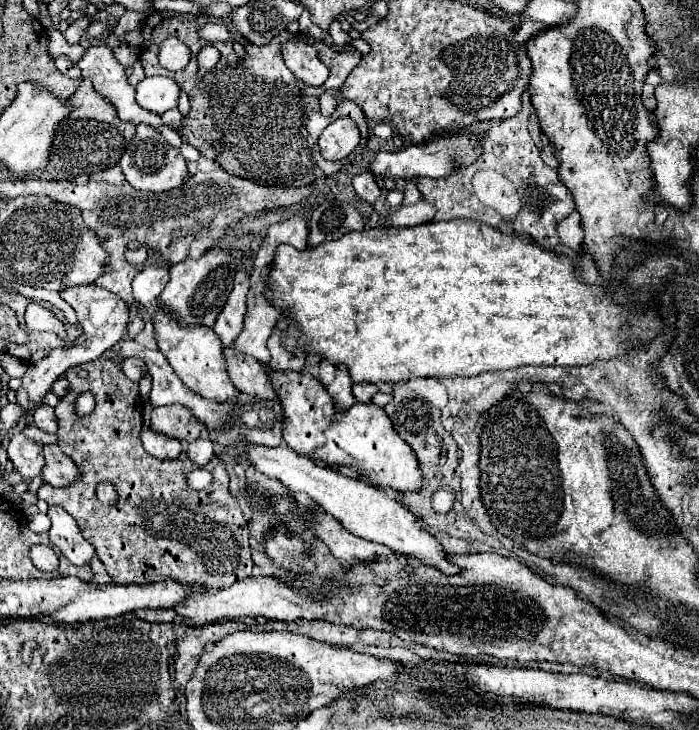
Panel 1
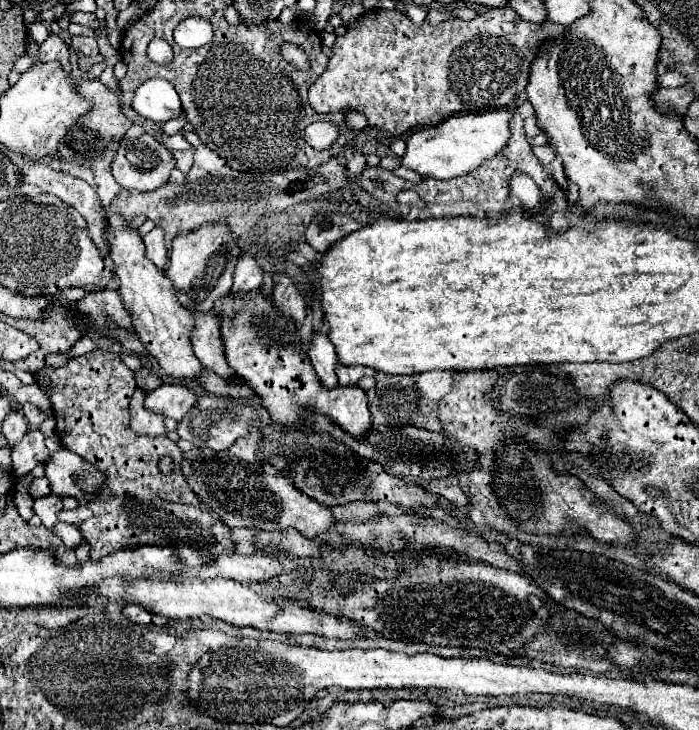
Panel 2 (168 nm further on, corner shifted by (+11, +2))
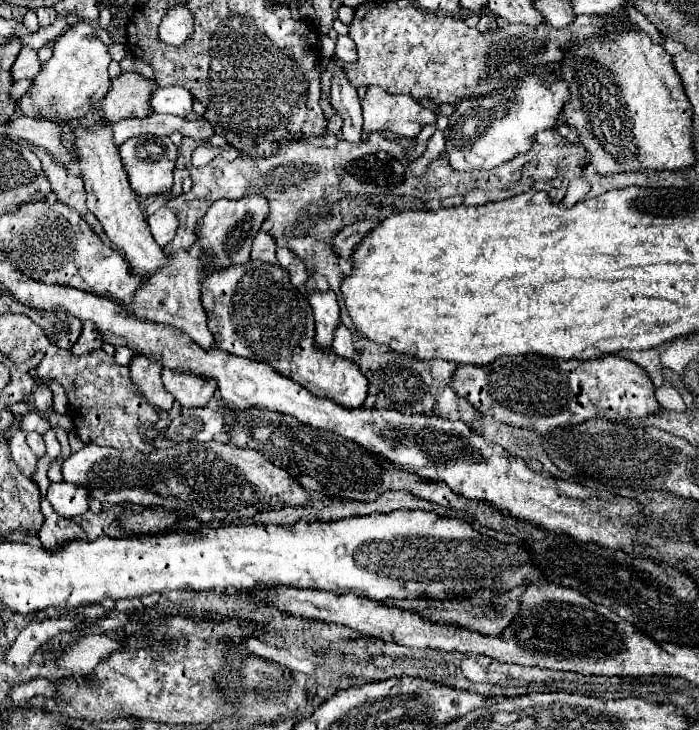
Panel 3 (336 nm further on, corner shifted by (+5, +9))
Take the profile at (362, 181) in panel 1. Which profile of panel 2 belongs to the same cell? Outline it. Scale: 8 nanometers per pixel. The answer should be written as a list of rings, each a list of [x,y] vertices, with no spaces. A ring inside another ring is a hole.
[[[348,149],[346,151],[346,167],[348,167],[348,171],[352,173],[352,175],[360,175],[362,171],[364,171],[364,167],[366,167],[366,159],[364,159],[364,155],[360,153],[360,151],[356,151],[356,149]]]

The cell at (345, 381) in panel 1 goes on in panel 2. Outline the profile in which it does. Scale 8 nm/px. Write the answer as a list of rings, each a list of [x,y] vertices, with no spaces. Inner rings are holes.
[[[316,331],[310,337],[310,349],[308,349],[308,357],[322,381],[324,387],[336,387],[338,385],[338,377],[334,373],[334,365],[338,363],[336,359],[336,351],[332,341],[328,339],[326,331]]]

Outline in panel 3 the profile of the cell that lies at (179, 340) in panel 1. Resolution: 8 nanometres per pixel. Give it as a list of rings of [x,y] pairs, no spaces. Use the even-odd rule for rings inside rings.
[[[94,112],[92,116],[96,130],[78,130],[78,160],[80,160],[80,172],[86,184],[88,192],[88,210],[102,222],[106,236],[112,240],[112,244],[122,252],[124,260],[130,264],[132,274],[150,278],[160,268],[168,264],[168,256],[164,250],[152,240],[152,234],[148,230],[148,222],[138,208],[138,196],[130,188],[126,180],[126,172],[122,168],[122,158],[118,150],[114,148],[110,128],[104,126],[102,116]]]

